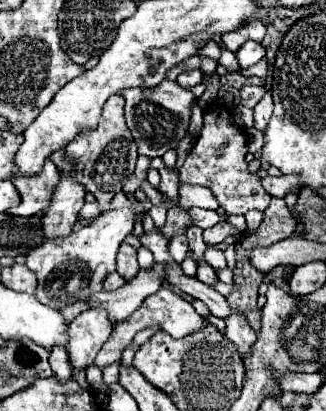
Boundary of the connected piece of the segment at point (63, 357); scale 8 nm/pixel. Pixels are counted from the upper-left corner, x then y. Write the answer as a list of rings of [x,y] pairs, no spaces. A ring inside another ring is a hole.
[[[54,348],[54,350],[50,352],[50,366],[52,366],[52,372],[62,378],[62,382],[66,382],[66,380],[70,378],[70,368],[72,368],[72,366],[70,366],[68,354],[66,354],[64,350]]]

